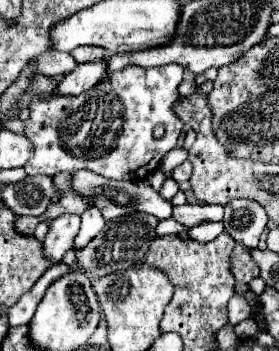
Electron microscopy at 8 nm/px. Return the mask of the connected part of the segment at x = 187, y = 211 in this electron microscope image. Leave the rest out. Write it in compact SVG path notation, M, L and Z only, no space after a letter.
M184 204L174 206L174 220L178 220L182 226L192 228L202 222L216 222L222 220L224 208L218 204Z

